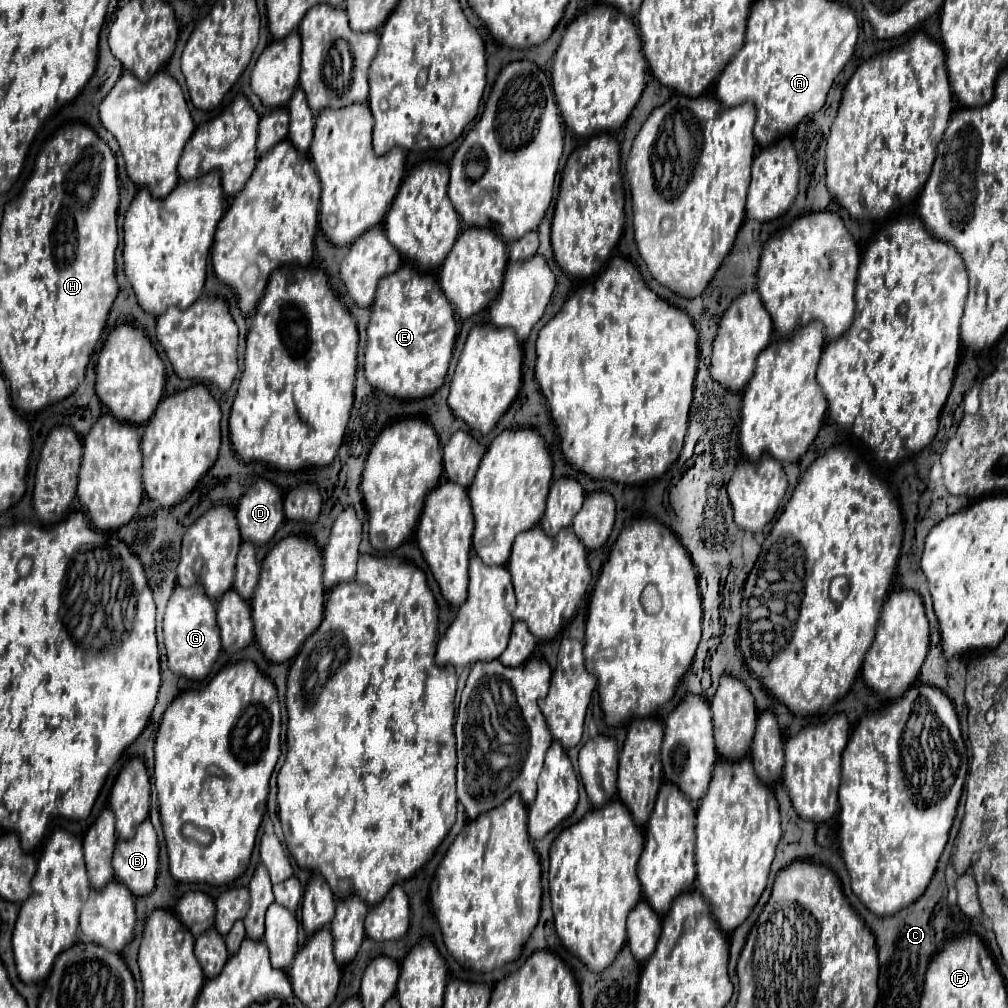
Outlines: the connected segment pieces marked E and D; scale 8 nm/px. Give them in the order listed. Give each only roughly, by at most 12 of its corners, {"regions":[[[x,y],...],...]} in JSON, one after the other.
{"regions":[[[430,275],[384,277],[366,379],[396,399],[444,385],[458,325]],[[256,481],[238,503],[244,541],[268,543],[284,523],[282,493]]]}

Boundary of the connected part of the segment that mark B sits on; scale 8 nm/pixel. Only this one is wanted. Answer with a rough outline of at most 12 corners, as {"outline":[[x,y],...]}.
{"outline":[[148,819],[116,843],[112,867],[134,897],[152,893],[158,839]]}

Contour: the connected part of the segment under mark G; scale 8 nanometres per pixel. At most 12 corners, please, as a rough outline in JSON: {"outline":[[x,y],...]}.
{"outline":[[176,587],[164,613],[172,673],[204,681],[220,653],[216,605]]}

